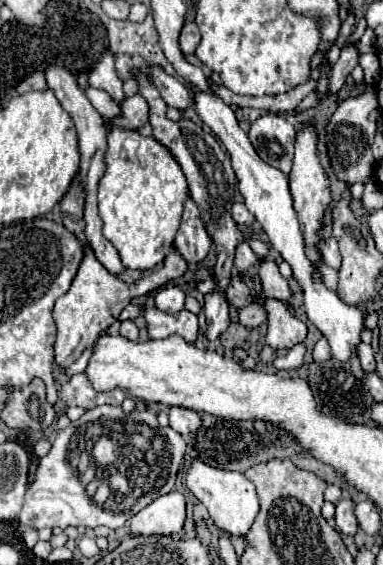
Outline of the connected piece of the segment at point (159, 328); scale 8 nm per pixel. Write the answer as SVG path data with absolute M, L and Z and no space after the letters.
M143 307L149 339L165 339L169 335L181 335L185 341L193 343L197 339L197 315L181 309L179 313L163 313L155 307Z

